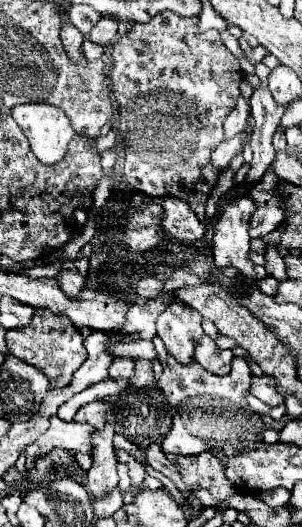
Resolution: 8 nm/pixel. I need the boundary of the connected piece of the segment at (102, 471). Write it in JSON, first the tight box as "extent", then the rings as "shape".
{"extent":[87,422,119,496],"shape":[[[105,422],[103,428],[93,432],[93,454],[91,454],[93,456],[93,466],[87,470],[87,488],[93,496],[107,494],[119,482],[119,476],[117,476],[117,470],[115,470],[117,460],[115,460],[115,454],[113,454],[113,450],[115,450],[113,448],[113,434],[115,434],[115,430],[113,430],[111,422]]]}

